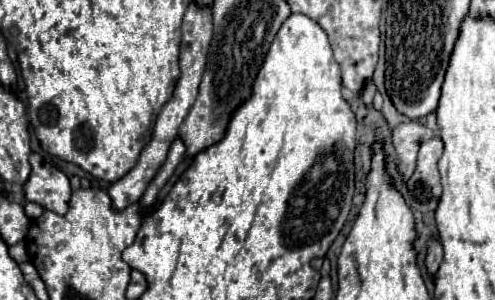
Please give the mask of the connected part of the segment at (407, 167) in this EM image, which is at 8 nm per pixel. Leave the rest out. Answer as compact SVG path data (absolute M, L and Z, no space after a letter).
M406 121L392 129L392 143L398 157L396 167L404 181L408 181L416 169L418 145L430 137L434 137L434 131L418 121Z

